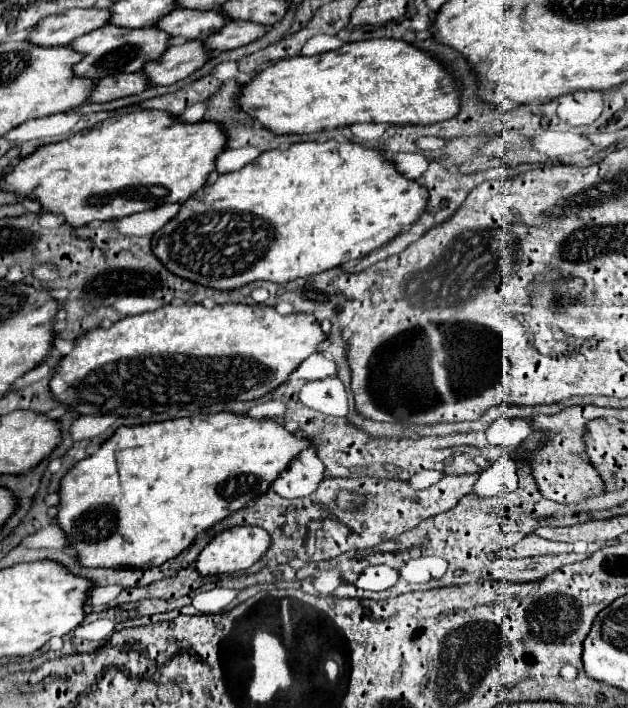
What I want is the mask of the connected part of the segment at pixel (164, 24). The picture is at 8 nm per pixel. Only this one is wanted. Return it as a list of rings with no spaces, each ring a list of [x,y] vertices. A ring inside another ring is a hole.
[[[174,9],[164,15],[156,27],[168,35],[184,35],[188,39],[202,39],[222,27],[226,17],[220,11],[196,11],[196,9]]]

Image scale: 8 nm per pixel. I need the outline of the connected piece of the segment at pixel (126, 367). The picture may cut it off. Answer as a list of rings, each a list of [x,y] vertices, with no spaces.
[[[226,303],[226,305],[216,305],[212,309],[206,309],[204,305],[164,305],[156,311],[148,311],[142,315],[134,315],[134,317],[124,317],[120,321],[116,321],[112,327],[104,329],[104,327],[96,327],[90,329],[86,333],[82,333],[76,341],[74,341],[74,349],[64,355],[58,361],[56,373],[50,379],[50,393],[52,397],[62,403],[64,407],[68,407],[68,411],[74,411],[78,415],[116,415],[122,419],[140,419],[142,423],[156,423],[156,421],[168,421],[174,417],[190,417],[190,415],[200,415],[202,407],[210,407],[216,403],[230,403],[230,401],[246,401],[246,399],[258,399],[264,397],[268,391],[276,389],[278,385],[282,385],[288,375],[298,367],[298,363],[302,363],[306,357],[310,357],[312,353],[318,351],[318,345],[326,339],[320,323],[314,319],[314,315],[304,315],[304,313],[294,313],[294,315],[280,315],[274,307],[264,307],[264,309],[252,309],[250,305],[240,305],[240,303]]]

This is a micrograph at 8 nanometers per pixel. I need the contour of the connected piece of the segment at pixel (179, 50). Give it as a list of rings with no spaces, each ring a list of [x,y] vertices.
[[[186,41],[180,47],[168,47],[160,59],[146,63],[146,67],[142,67],[142,73],[148,77],[148,83],[152,87],[172,85],[200,69],[208,57],[210,53],[200,41]]]

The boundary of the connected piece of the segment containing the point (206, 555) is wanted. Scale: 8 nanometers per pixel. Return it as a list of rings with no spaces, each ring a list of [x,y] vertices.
[[[238,525],[238,527],[224,529],[218,535],[214,535],[210,539],[210,543],[200,551],[200,555],[196,559],[196,571],[204,577],[206,575],[224,575],[224,573],[232,575],[234,571],[244,571],[266,553],[268,545],[270,545],[270,537],[260,527]]]

